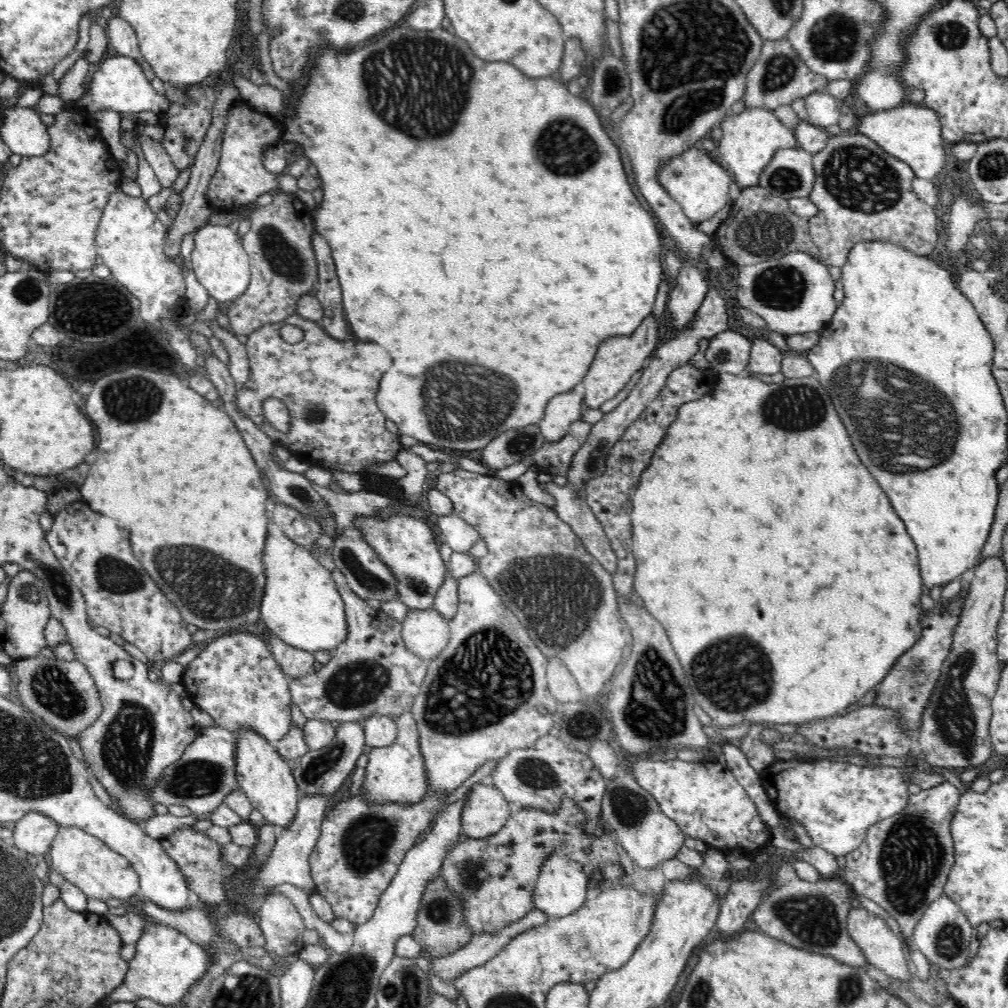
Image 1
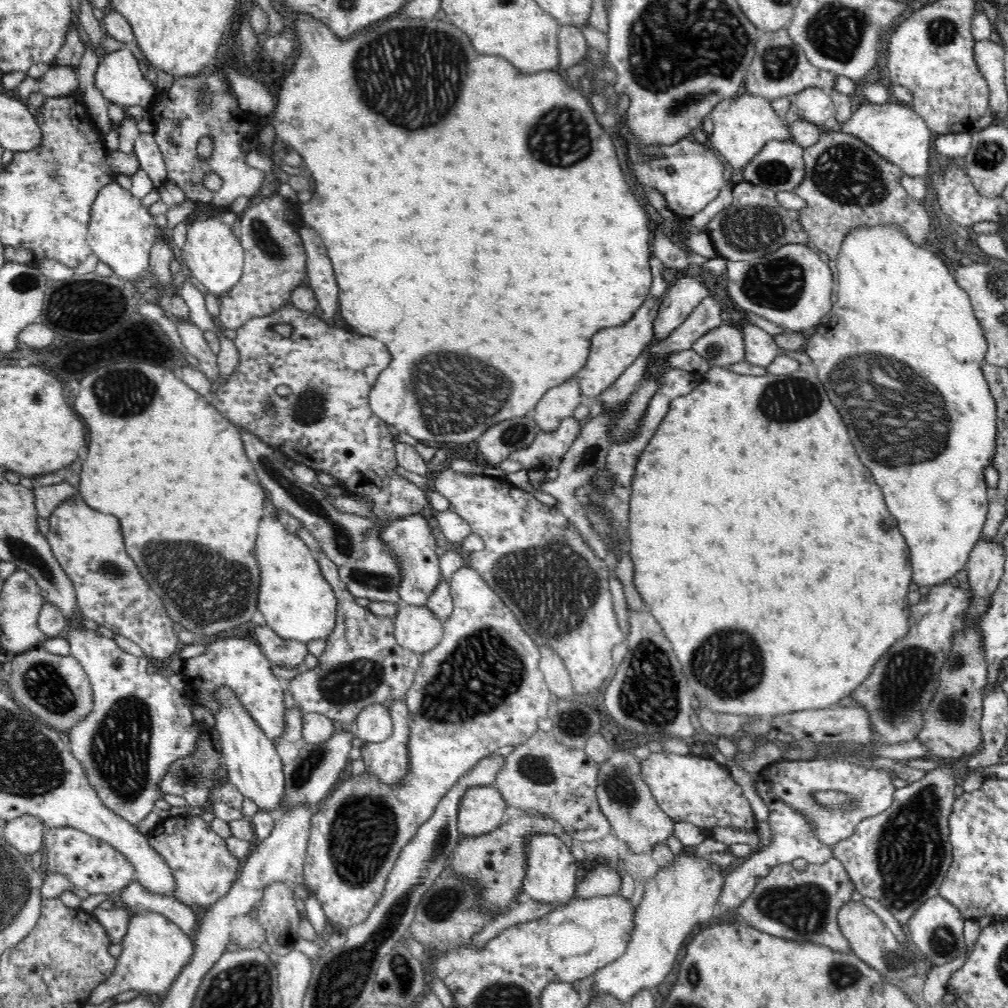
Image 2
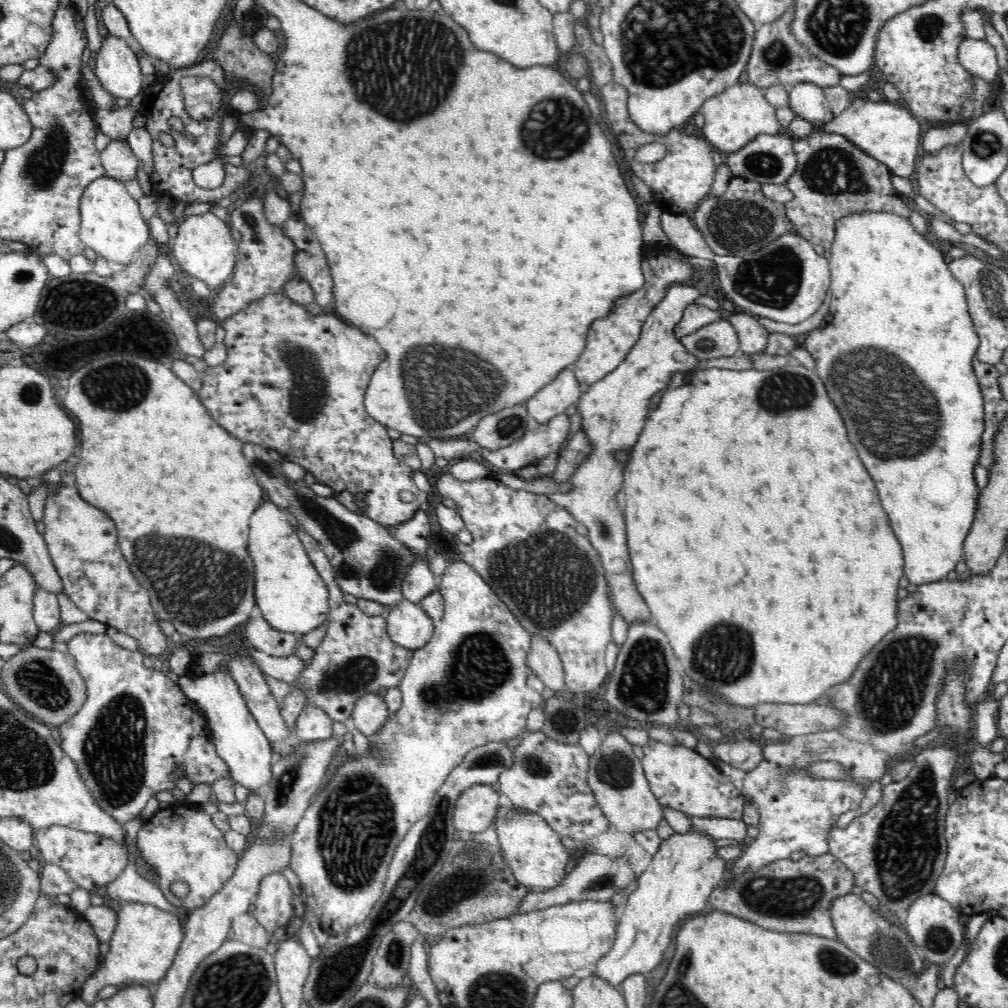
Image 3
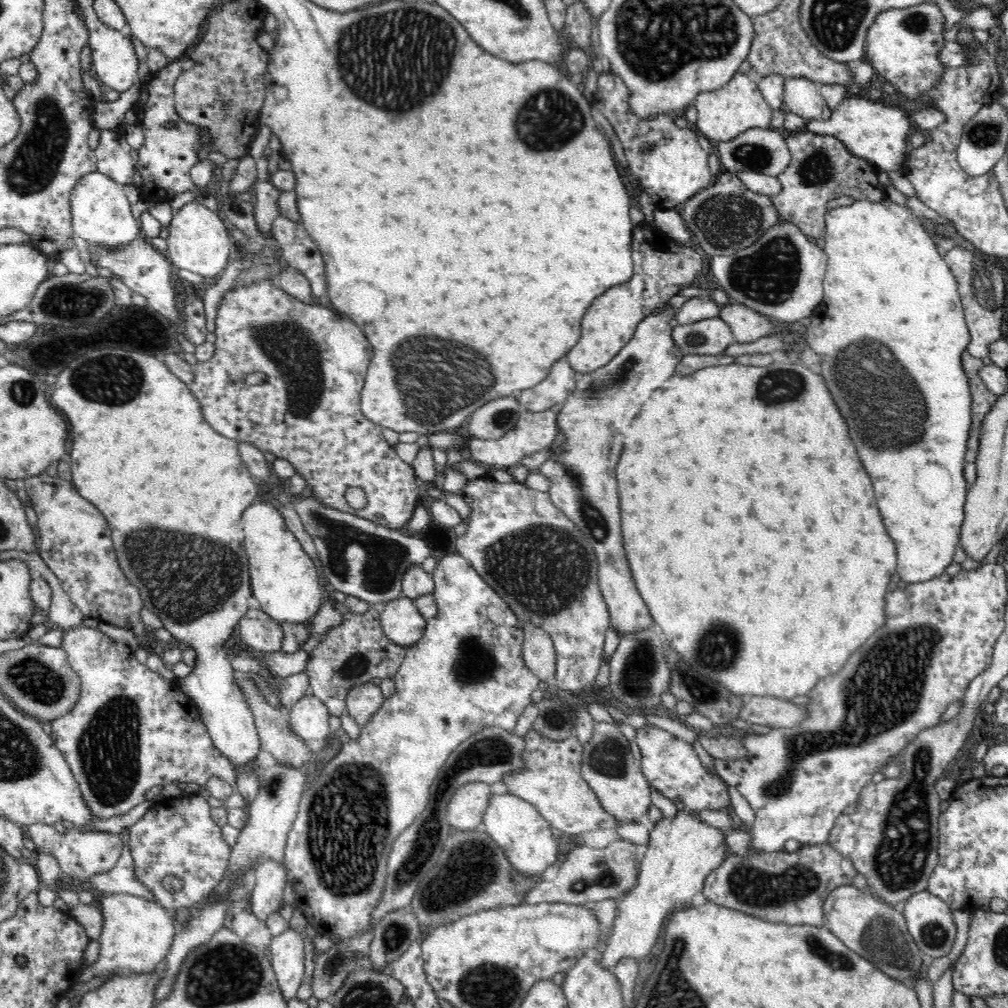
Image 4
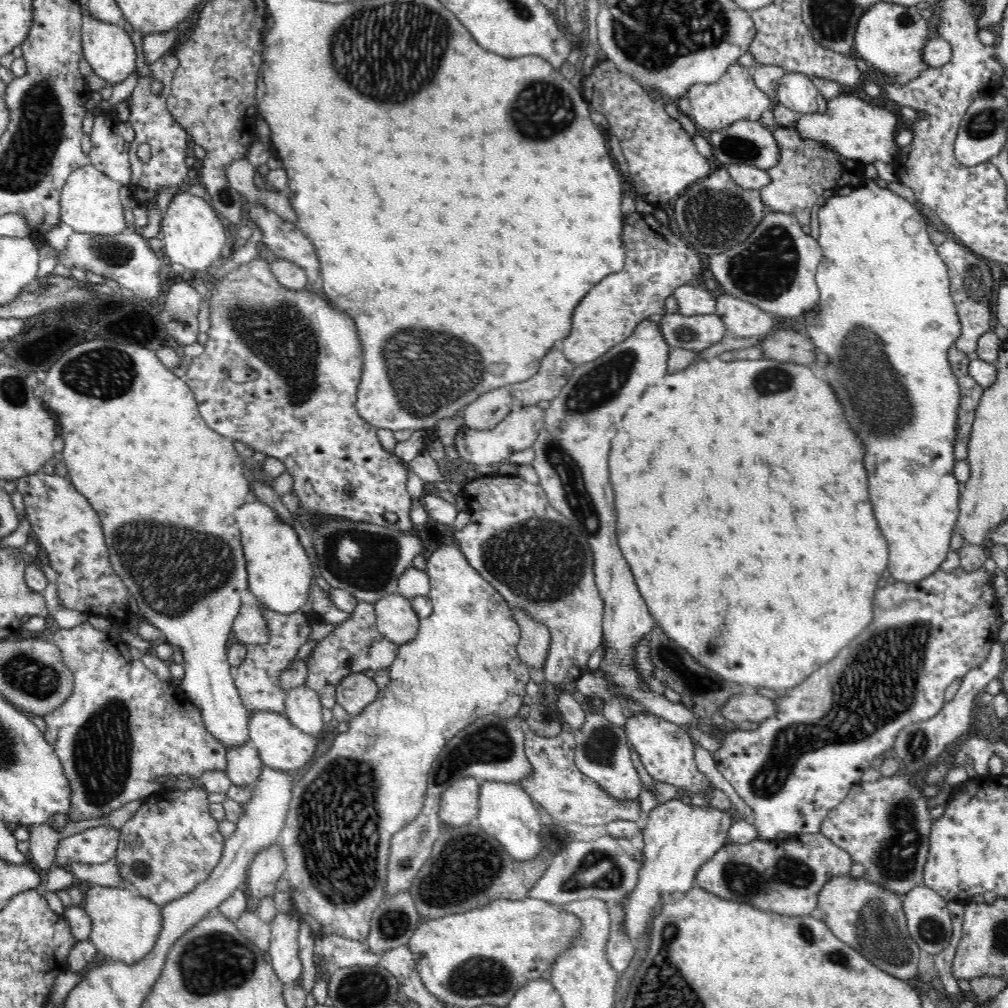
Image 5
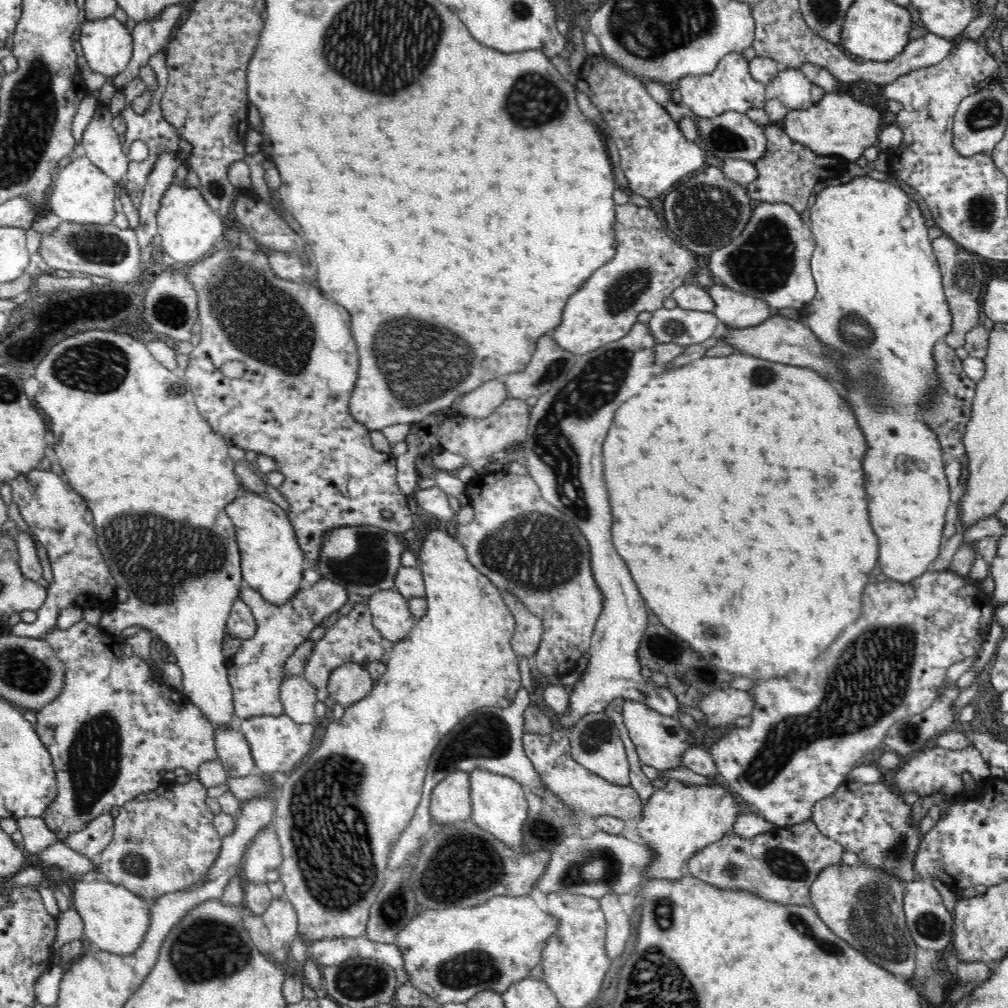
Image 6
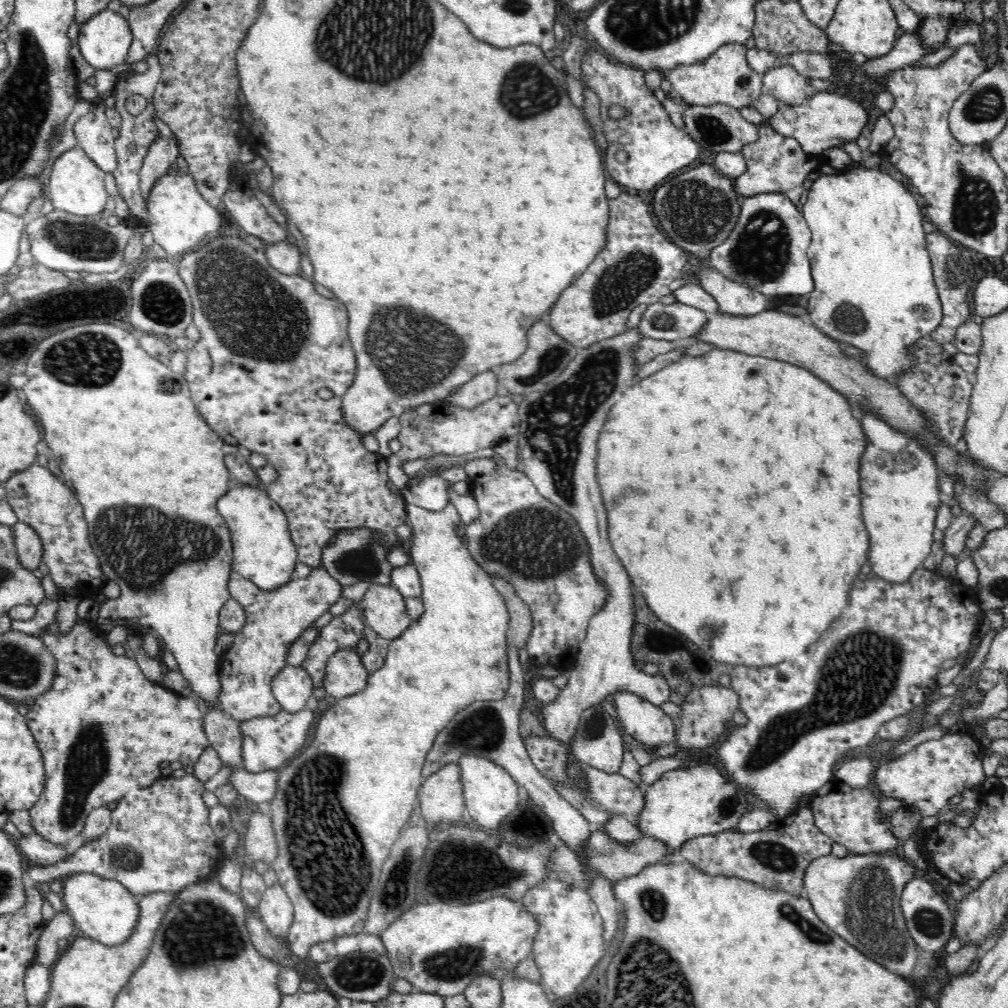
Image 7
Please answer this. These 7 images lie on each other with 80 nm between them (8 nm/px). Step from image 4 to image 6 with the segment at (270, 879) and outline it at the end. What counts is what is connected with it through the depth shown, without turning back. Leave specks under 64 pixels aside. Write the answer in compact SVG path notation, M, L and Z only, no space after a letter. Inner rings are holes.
M274 823L262 828L244 858L242 875L250 883L268 885L268 872L277 870L283 862L281 844Z

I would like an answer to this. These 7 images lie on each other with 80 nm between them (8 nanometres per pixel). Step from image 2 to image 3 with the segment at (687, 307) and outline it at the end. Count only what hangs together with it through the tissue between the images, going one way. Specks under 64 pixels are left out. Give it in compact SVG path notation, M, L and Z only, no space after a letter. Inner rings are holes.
M680 283L672 285L666 291L665 297L652 310L652 314L646 318L638 342L626 354L627 358L621 366L603 380L595 382L589 387L588 392L581 395L576 404L578 410L576 416L582 417L580 432L587 435L590 454L582 464L574 466L574 474L570 476L572 492L547 495L554 504L568 510L597 550L606 575L608 585L606 589L611 594L610 604L617 608L617 612L629 626L636 621L653 620L650 609L633 581L624 518L616 504L624 482L624 474L615 454L622 451L622 448L634 446L638 434L646 424L650 408L648 404L652 404L653 397L657 393L669 387L672 374L679 371L689 374L699 364L699 360L675 337L674 327L681 321L686 306L695 304L694 300L700 298L700 295L702 292L694 286Z

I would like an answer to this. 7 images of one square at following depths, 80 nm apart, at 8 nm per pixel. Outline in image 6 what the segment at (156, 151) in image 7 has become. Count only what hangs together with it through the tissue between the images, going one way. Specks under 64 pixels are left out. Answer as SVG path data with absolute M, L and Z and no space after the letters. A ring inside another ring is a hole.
M176 151L163 153L154 162L152 172L148 174L148 180L146 180L146 186L144 186L144 192L142 192L141 205L138 208L139 225L134 229L136 237L138 237L140 250L148 251L147 245L158 234L156 212L160 208L164 192L176 180L175 172L178 166L180 166L182 158L184 158L184 155Z

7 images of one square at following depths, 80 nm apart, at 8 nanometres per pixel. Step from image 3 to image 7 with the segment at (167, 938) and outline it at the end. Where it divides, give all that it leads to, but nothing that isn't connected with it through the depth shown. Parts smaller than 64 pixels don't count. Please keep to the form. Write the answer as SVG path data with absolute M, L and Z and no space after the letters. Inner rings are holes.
M91 873L68 875L62 885L65 911L72 916L80 934L106 946L118 946L130 938L140 915L138 896L130 893L120 882Z

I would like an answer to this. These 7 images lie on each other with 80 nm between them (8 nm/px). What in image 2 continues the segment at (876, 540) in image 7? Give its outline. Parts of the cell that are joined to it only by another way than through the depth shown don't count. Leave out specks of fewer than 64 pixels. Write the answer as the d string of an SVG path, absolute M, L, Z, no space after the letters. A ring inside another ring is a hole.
M876 224L876 226L852 228L850 232L846 232L846 238L840 246L840 252L838 252L838 258L835 261L834 266L836 274L838 274L836 302L832 303L829 323L819 326L817 331L810 336L805 352L812 361L812 369L816 372L818 379L828 390L832 404L842 414L844 424L850 430L852 444L858 450L860 460L872 472L878 486L882 488L888 510L896 518L898 529L910 547L912 582L924 590L930 586L948 582L956 572L966 569L970 552L976 546L976 542L980 540L982 526L986 522L989 503L984 470L994 460L998 435L996 402L990 393L990 386L982 371L988 343L986 343L986 337L984 337L984 331L982 331L978 319L974 316L970 297L956 282L953 273L935 254L934 249L927 246L916 246L895 224Z

